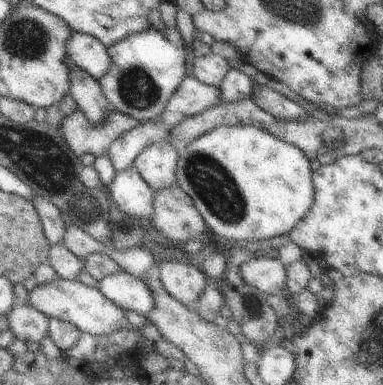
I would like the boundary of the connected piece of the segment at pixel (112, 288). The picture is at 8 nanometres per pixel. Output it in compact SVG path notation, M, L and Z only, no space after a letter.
M125 271L113 272L101 279L98 290L123 310L131 309L147 317L154 308L154 299L145 281Z

